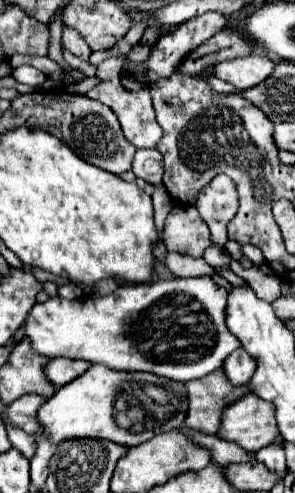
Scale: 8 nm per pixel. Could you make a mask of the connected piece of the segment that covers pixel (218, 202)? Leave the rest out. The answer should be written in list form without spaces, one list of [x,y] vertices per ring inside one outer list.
[[[218,174],[214,182],[204,186],[198,194],[196,208],[204,222],[210,226],[212,242],[220,248],[228,242],[226,236],[226,224],[236,216],[238,212],[238,192],[236,184],[226,176]]]

